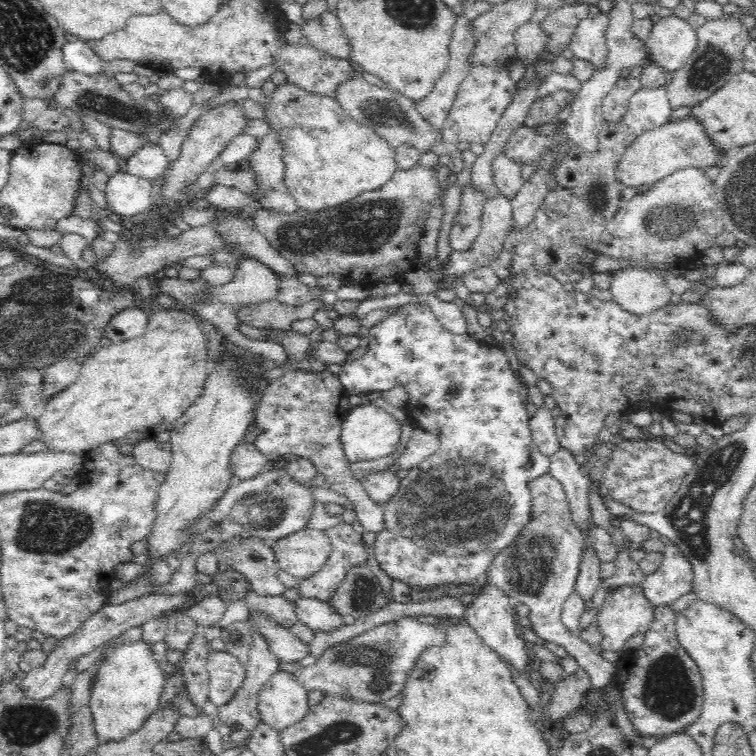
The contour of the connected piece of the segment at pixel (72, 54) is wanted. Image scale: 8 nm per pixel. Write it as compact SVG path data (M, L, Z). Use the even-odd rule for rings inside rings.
M67 42L62 48L64 65L68 71L77 70L84 74L100 74L106 68L106 63L103 62L98 54L88 46L87 42Z

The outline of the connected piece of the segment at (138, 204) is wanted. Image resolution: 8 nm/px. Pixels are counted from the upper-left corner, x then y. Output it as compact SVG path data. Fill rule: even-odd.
M120 171L108 177L105 197L117 215L122 218L134 216L152 206L152 184L149 180Z

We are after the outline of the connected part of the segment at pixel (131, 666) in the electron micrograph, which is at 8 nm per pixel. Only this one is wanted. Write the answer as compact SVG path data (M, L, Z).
M142 639L126 641L102 653L105 662L95 674L89 705L97 738L104 738L106 744L126 740L159 709L165 678L150 645Z

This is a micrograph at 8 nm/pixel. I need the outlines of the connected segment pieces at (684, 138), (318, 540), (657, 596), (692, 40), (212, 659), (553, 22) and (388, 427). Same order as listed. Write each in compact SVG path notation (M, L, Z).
M690 115L689 118L679 122L670 122L655 130L648 130L636 137L636 140L625 150L617 166L619 181L625 186L639 187L646 184L652 185L677 170L688 167L706 169L709 166L726 164L732 150L721 150L707 135L704 125Z
M300 530L271 544L279 568L296 579L304 579L316 574L331 553L331 544L322 530Z
M664 542L660 546L662 562L656 572L649 574L643 580L642 589L648 601L654 603L654 607L670 605L679 598L693 591L694 571L692 563L680 552L680 549L672 542Z
M673 15L656 22L646 42L649 61L660 65L668 75L690 60L697 48L697 32L687 20Z
M210 652L206 663L209 672L209 700L216 707L230 702L242 683L247 669L238 661L238 657L226 652Z
M578 4L566 6L560 10L554 10L542 21L540 26L548 32L548 52L564 52L568 47L572 36L575 34L577 25L583 19L597 16L600 13L599 7L592 4Z
M364 402L352 407L340 422L339 440L347 460L350 463L357 463L390 456L392 452L396 451L396 446L400 444L400 436L402 436L400 432L402 432L402 428L400 428L398 419L383 408Z

